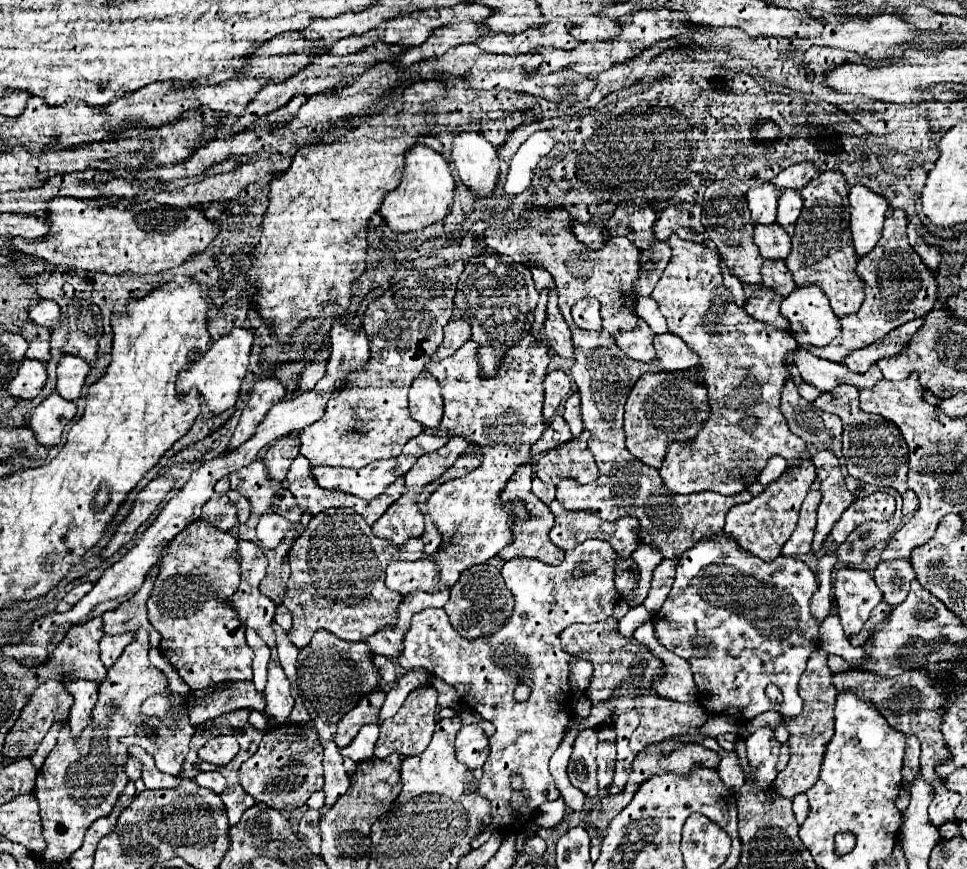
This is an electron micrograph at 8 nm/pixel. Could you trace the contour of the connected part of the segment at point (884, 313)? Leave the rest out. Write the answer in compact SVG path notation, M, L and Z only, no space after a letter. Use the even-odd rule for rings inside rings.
M902 208L892 210L886 220L884 220L884 230L880 242L874 246L872 252L866 256L858 258L856 274L864 280L866 284L866 298L864 304L860 306L858 314L842 318L842 334L840 338L834 338L832 344L828 346L804 346L804 350L810 350L814 356L832 360L832 362L842 362L846 354L852 350L864 348L866 344L872 344L874 340L880 340L886 336L890 330L922 318L926 312L930 312L936 304L936 278L934 272L926 268L918 252L910 246L908 236L906 236L906 214Z

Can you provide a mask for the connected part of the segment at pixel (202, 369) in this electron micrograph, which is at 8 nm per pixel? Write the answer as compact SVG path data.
M234 328L230 334L212 342L212 346L204 354L196 352L196 356L190 360L190 364L180 372L176 390L180 394L186 394L190 388L196 388L206 398L206 404L208 404L210 412L214 412L214 414L220 414L226 408L232 408L240 394L242 378L248 370L252 338L254 338L252 328Z

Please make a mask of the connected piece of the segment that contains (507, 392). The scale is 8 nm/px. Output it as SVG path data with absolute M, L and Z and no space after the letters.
M524 336L522 344L510 348L502 368L496 374L496 382L492 382L492 380L480 380L480 366L476 362L476 348L478 348L478 344L468 340L450 358L426 364L426 370L432 376L436 376L436 380L440 382L440 388L442 388L444 416L442 416L442 422L438 426L440 432L444 428L450 432L450 436L470 438L474 444L482 446L484 460L482 460L480 468L472 470L470 474L466 474L460 480L450 480L450 482L438 486L428 496L426 510L442 534L442 544L432 558L420 558L416 562L392 562L386 568L386 586L390 590L400 592L402 596L408 596L412 592L442 592L446 588L452 588L466 568L470 568L474 564L488 562L490 556L496 556L504 546L508 546L514 540L512 526L518 520L528 520L528 510L522 502L516 500L516 502L504 504L504 502L500 502L500 496L502 496L502 490L506 488L510 476L518 470L518 466L522 466L526 460L530 460L532 444L546 430L544 416L542 416L542 404L544 404L542 382L544 382L544 370L550 362L550 354L548 354L548 348L544 342L536 344L532 336Z

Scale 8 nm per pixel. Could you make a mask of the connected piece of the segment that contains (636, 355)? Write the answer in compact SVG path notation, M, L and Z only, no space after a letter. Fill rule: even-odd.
M639 318L636 330L628 330L628 332L616 332L614 336L616 346L632 360L640 360L640 362L654 362L654 332L650 329L647 323Z

